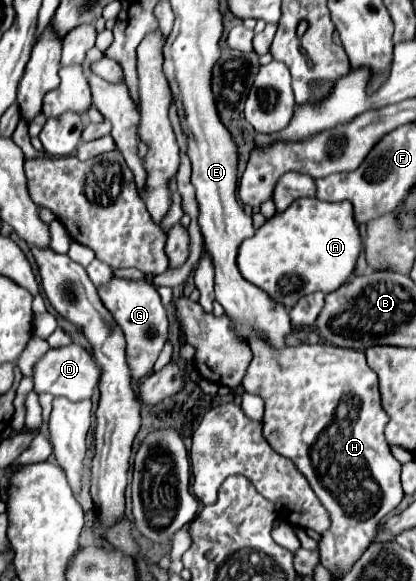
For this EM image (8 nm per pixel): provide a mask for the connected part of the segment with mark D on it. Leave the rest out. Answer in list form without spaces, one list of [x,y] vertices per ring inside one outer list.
[[[67,345],[59,349],[49,349],[37,363],[35,363],[35,391],[37,393],[51,393],[55,397],[67,397],[69,401],[81,401],[91,399],[95,385],[99,383],[101,367],[91,357],[89,351],[85,351],[81,345]]]

